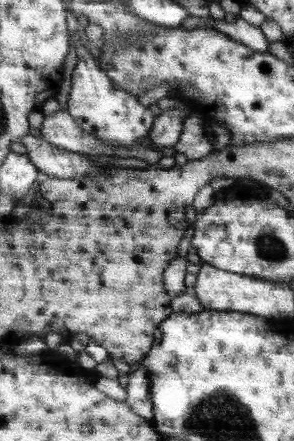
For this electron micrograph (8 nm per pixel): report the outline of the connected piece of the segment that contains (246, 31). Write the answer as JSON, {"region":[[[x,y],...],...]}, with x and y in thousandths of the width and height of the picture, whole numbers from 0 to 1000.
{"region":[[[684,41],[697,63],[724,63],[728,68],[759,73],[793,88],[813,91],[840,107],[861,109],[867,116],[912,120],[918,93],[908,88],[901,73],[888,61],[861,59],[813,43],[806,52],[772,52],[765,45],[724,45],[711,54]]]}

